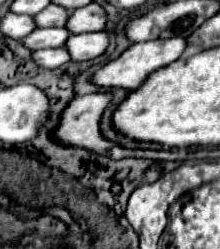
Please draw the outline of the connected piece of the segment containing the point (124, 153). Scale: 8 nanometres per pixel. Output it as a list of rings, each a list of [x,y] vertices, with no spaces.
[[[93,93],[93,95],[83,95],[83,97],[73,97],[73,101],[69,101],[69,105],[63,109],[61,121],[57,125],[57,129],[53,131],[55,141],[59,141],[61,145],[69,145],[69,147],[81,147],[99,155],[109,155],[111,159],[125,159],[125,157],[135,157],[135,159],[163,159],[163,155],[159,151],[145,151],[145,149],[125,149],[119,147],[107,139],[103,139],[101,131],[99,131],[99,119],[103,109],[107,107],[107,103],[111,101],[109,93]]]

